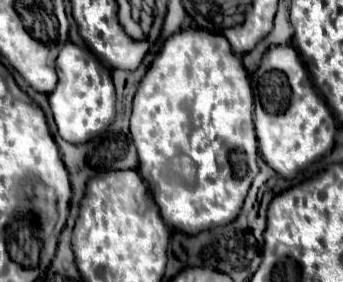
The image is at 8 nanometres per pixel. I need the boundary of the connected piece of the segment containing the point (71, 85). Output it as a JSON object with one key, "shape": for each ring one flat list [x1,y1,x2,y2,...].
{"shape":[[67,41,57,57,57,75,59,83,55,91,49,93,49,103,61,137,71,143,83,143,103,133,115,119,115,87,111,69,107,69,87,47]]}

